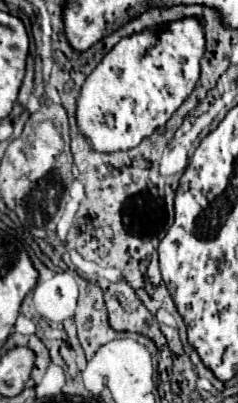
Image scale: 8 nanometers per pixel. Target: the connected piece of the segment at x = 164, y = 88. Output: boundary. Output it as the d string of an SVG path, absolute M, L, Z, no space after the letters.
M198 19L168 23L156 35L142 31L124 37L86 77L76 101L78 129L92 149L98 153L128 151L162 127L196 87L204 43Z

